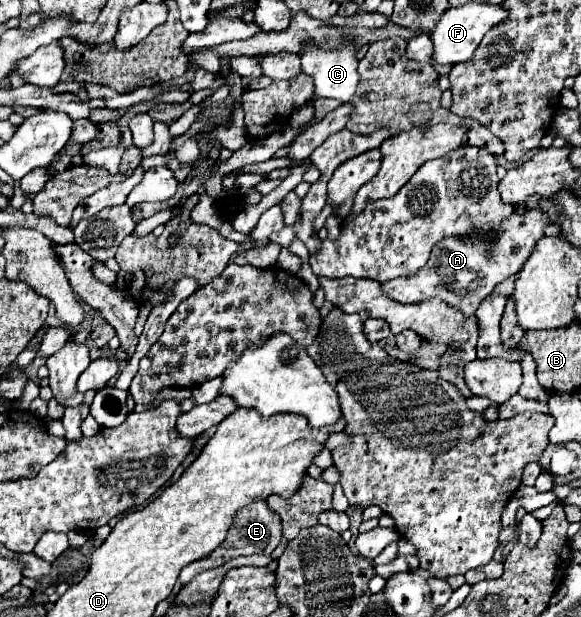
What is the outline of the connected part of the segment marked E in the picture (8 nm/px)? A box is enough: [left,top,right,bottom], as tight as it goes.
[180,499,282,585]

